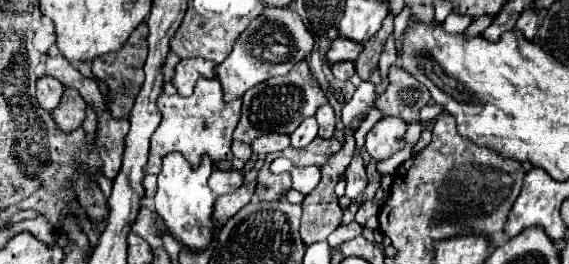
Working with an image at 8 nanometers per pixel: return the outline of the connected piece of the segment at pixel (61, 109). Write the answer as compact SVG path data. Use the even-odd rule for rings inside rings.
M74 88L64 90L62 102L58 108L54 108L52 118L62 132L72 132L82 126L82 122L86 118L86 102L78 94L78 90L74 90Z

